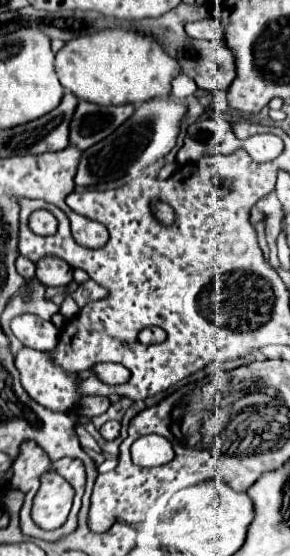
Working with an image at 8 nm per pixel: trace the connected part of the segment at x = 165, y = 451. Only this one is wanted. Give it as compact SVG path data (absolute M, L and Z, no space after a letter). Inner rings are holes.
M147 434L147 436L141 436L137 442L133 442L131 456L133 456L135 464L145 466L145 468L161 466L161 464L167 464L169 460L173 460L169 440L159 434Z

